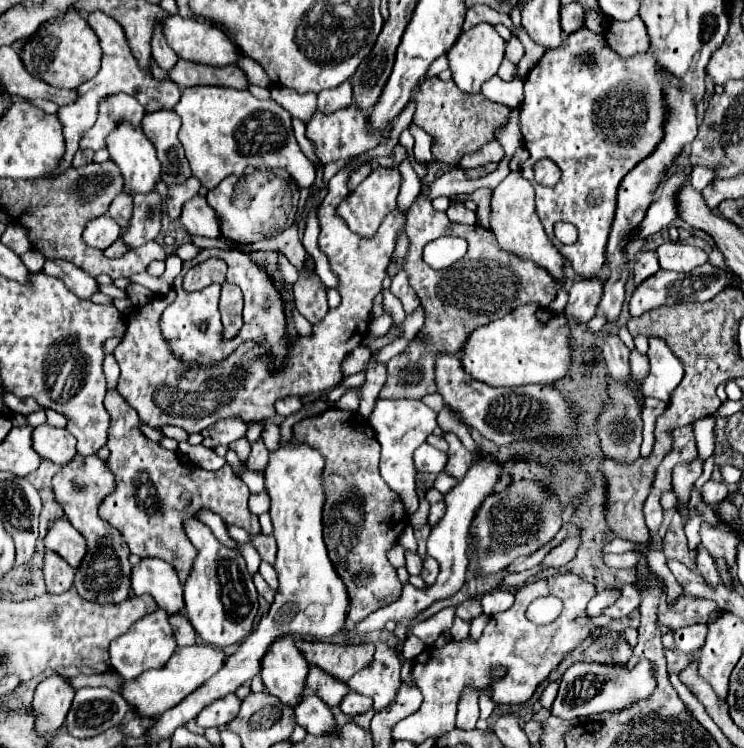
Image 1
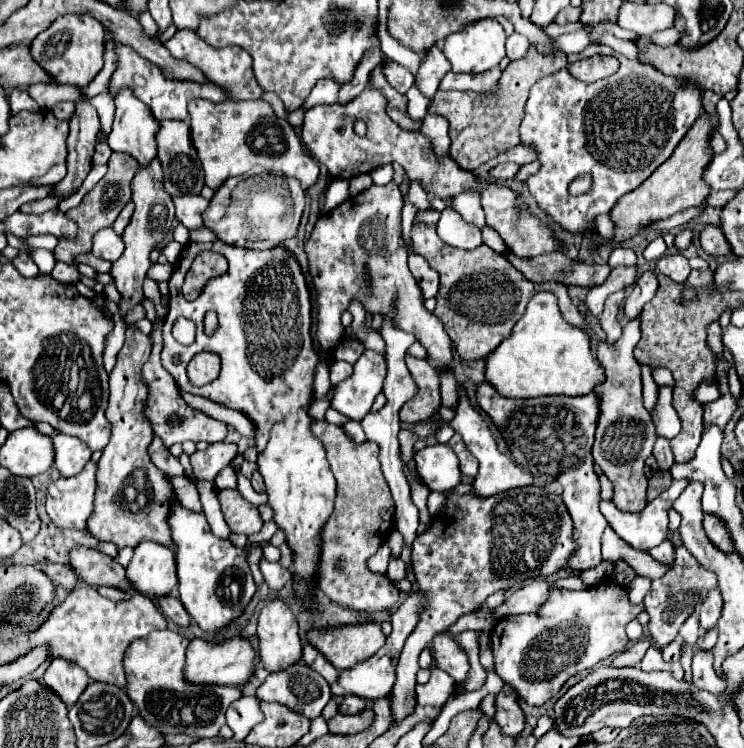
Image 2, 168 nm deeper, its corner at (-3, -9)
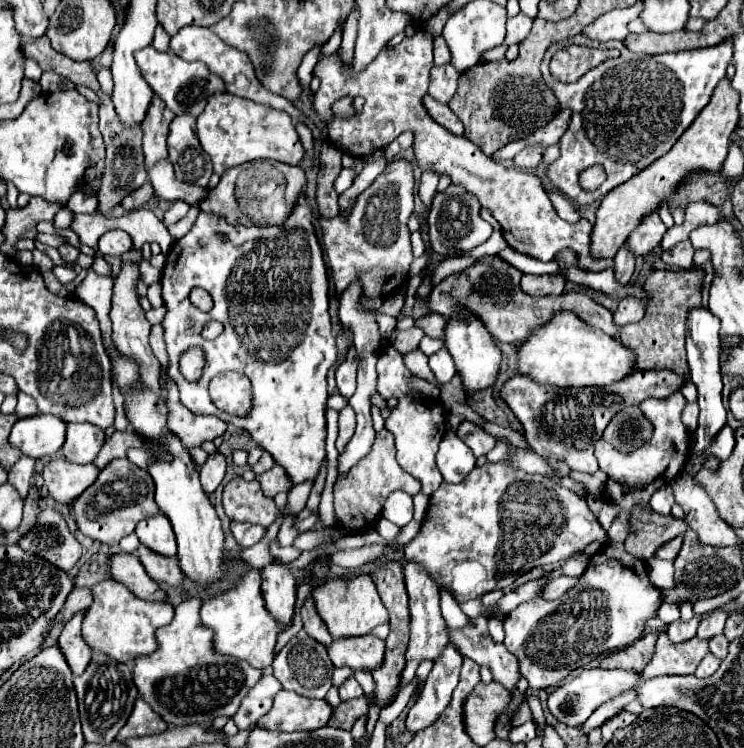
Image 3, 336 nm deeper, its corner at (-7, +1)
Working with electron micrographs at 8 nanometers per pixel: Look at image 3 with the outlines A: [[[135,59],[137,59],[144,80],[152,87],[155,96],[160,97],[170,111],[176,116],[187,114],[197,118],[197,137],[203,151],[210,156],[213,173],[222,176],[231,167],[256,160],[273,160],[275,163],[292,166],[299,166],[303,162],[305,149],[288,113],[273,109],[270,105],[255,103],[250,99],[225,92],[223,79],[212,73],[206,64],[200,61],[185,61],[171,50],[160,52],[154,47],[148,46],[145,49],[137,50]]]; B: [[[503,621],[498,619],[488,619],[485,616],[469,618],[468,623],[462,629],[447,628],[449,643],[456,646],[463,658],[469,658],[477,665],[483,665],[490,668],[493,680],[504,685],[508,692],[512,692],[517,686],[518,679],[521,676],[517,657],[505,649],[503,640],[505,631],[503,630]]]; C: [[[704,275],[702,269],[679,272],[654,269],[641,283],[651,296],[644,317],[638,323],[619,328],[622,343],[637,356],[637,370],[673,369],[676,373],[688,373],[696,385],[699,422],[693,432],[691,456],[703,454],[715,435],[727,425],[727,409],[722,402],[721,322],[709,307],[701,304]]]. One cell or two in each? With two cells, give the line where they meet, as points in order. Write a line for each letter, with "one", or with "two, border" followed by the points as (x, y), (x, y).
A: two, border (225, 92), (215, 92), (206, 101), (197, 118)
B: two, border (487, 620), (489, 634), (496, 641), (502, 643)
C: two, border (700, 305), (695, 305), (687, 313), (684, 320), (686, 335), (684, 345), (688, 372)

